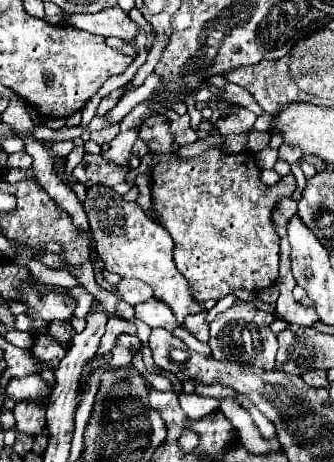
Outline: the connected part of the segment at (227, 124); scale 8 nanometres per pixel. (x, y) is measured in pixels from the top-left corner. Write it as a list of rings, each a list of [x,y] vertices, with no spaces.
[[[238,108],[236,114],[226,116],[226,118],[220,118],[216,124],[210,124],[210,122],[202,120],[202,122],[198,124],[198,130],[216,128],[220,134],[246,134],[246,132],[252,132],[254,122],[256,122],[256,116],[254,116],[250,110]]]

